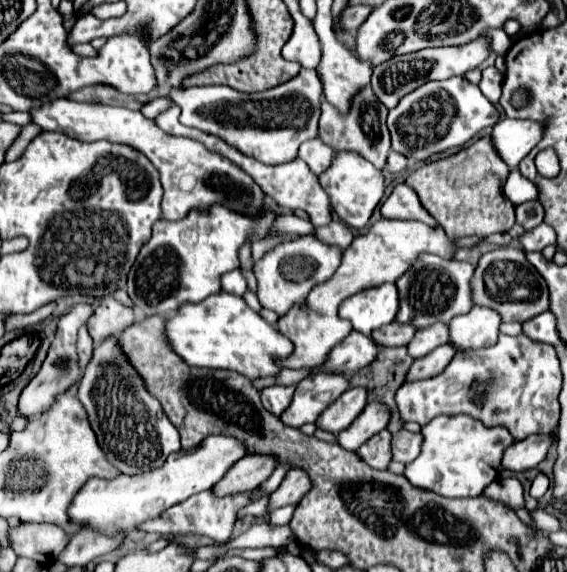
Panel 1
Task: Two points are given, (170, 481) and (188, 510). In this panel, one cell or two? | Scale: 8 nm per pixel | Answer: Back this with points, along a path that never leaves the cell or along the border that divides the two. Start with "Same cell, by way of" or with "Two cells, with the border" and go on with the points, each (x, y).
Two cells, with the border (136, 530), (138, 524), (146, 520), (153, 520), (155, 517), (160, 517), (161, 513), (164, 513), (169, 507), (182, 503), (197, 493), (214, 488)

